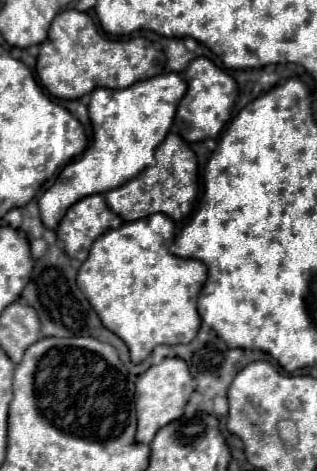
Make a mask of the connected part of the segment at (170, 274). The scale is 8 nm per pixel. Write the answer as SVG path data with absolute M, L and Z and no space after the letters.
M166 214L148 216L148 220L124 222L120 228L102 234L90 248L90 256L80 266L76 282L90 306L98 312L102 324L120 336L128 348L132 362L142 362L160 344L188 344L202 324L196 310L198 294L206 282L206 266L200 260L176 258L168 252L174 240L174 222Z

